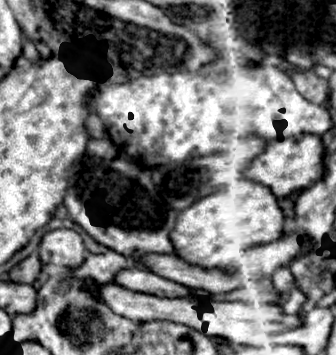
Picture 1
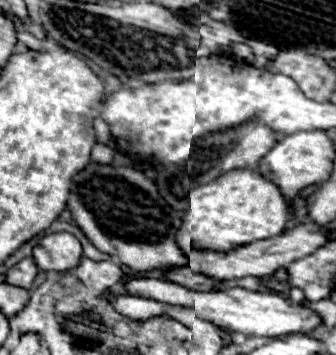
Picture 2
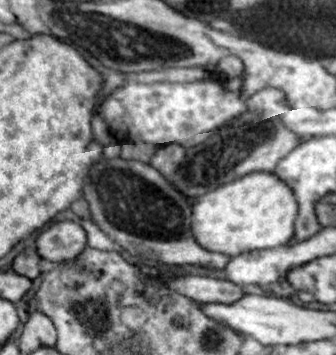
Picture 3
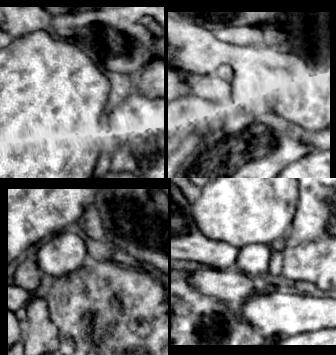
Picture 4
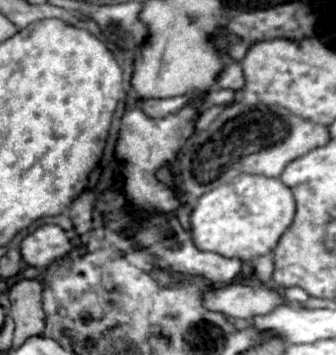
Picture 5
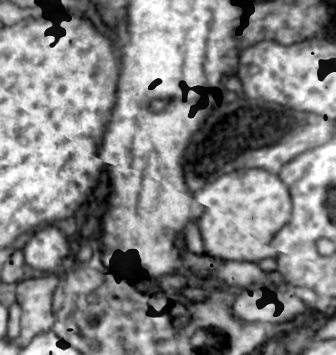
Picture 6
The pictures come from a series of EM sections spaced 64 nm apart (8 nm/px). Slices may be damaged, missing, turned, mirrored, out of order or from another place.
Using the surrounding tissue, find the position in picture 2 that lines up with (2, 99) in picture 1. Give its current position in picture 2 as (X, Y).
(1, 102)

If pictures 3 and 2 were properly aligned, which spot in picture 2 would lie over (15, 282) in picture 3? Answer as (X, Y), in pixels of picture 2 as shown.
(6, 293)

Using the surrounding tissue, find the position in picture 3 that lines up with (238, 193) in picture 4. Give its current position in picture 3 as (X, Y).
(239, 202)

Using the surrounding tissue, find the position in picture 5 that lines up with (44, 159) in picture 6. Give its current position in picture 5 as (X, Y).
(38, 155)

